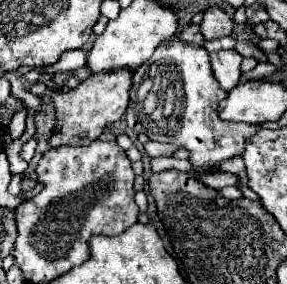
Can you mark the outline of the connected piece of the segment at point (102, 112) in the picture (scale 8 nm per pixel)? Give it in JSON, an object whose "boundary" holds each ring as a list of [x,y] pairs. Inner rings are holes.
{"boundary":[[[111,70],[111,74],[91,74],[83,80],[75,90],[57,92],[49,89],[45,84],[37,82],[29,90],[35,96],[47,94],[57,108],[57,128],[49,140],[49,146],[87,146],[97,140],[105,126],[117,122],[129,104],[129,90],[131,90],[133,72],[129,70]]]}

